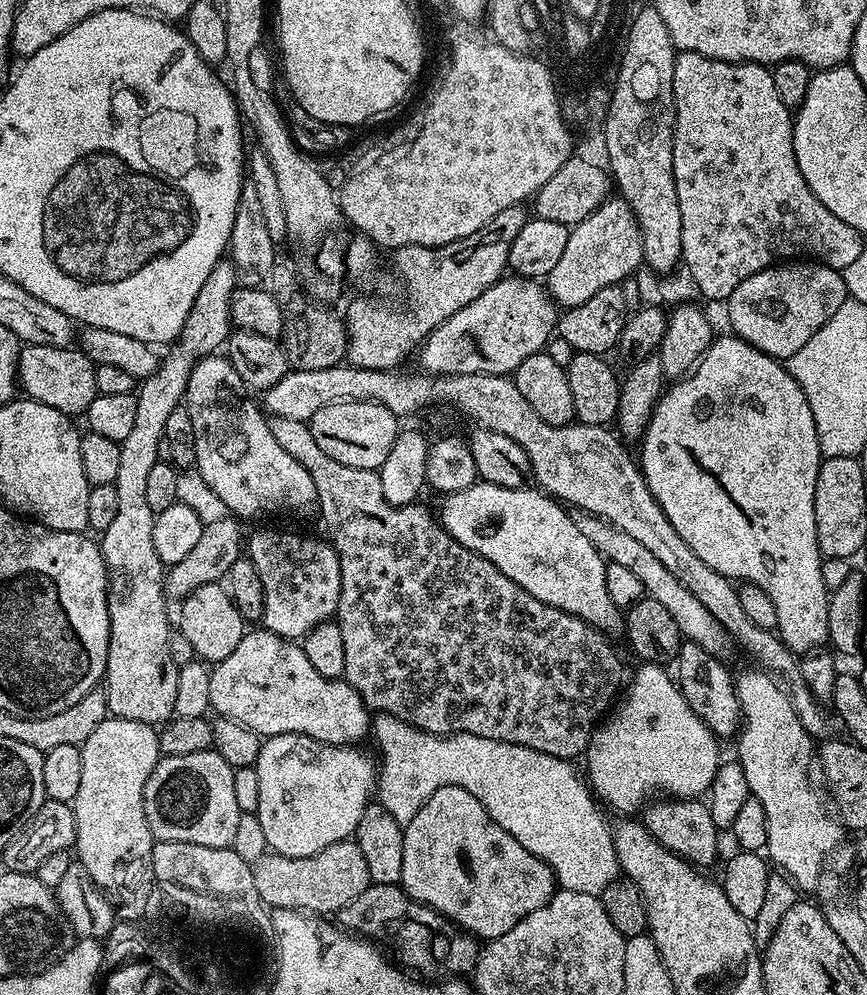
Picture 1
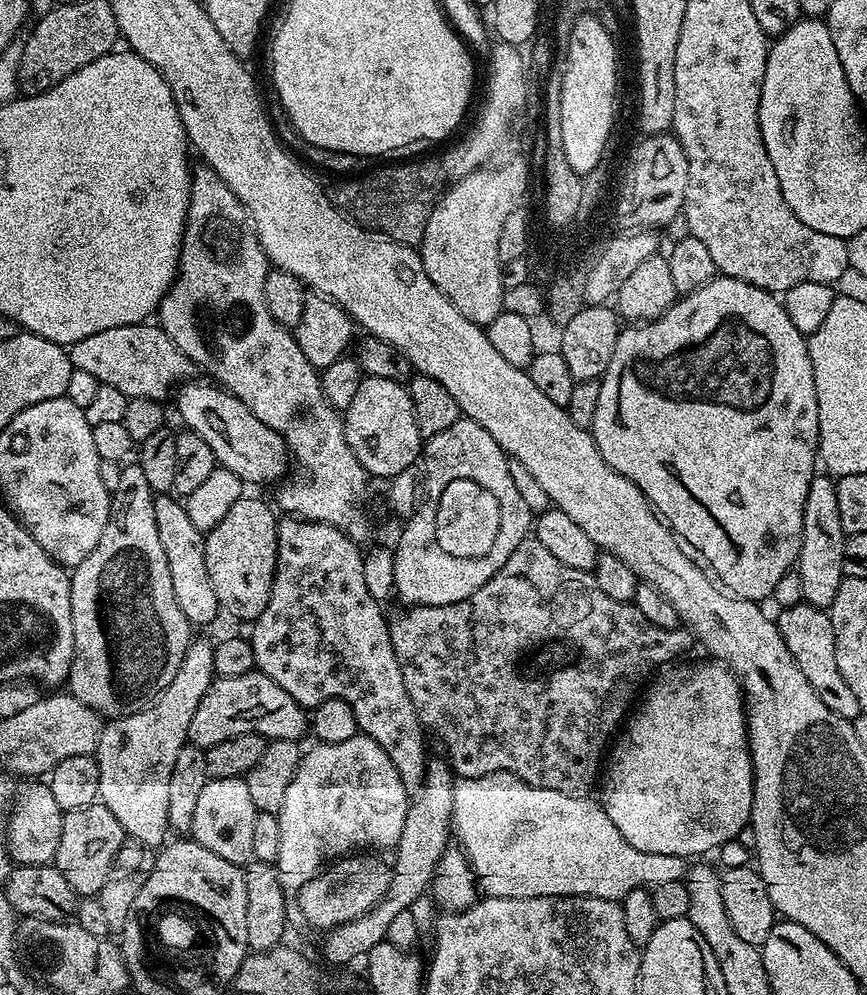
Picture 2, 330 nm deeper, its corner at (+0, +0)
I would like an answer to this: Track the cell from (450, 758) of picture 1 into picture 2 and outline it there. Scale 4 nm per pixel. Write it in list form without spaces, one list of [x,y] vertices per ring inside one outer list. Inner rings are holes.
[[[495,772],[486,774],[478,778],[457,779],[452,785],[454,790],[454,810],[452,811],[452,827],[455,839],[459,847],[468,858],[468,863],[472,865],[472,872],[476,876],[476,883],[479,891],[485,897],[497,896],[498,898],[538,898],[539,896],[589,896],[590,898],[602,898],[603,900],[623,901],[626,894],[639,888],[649,890],[663,886],[665,882],[678,882],[684,880],[686,876],[686,860],[683,856],[674,854],[650,854],[630,846],[622,834],[618,834],[618,826],[610,822],[610,818],[604,812],[599,803],[595,804],[592,798],[570,798],[566,794],[558,794],[558,790],[542,790],[530,786],[526,781],[520,780],[509,772]]]

